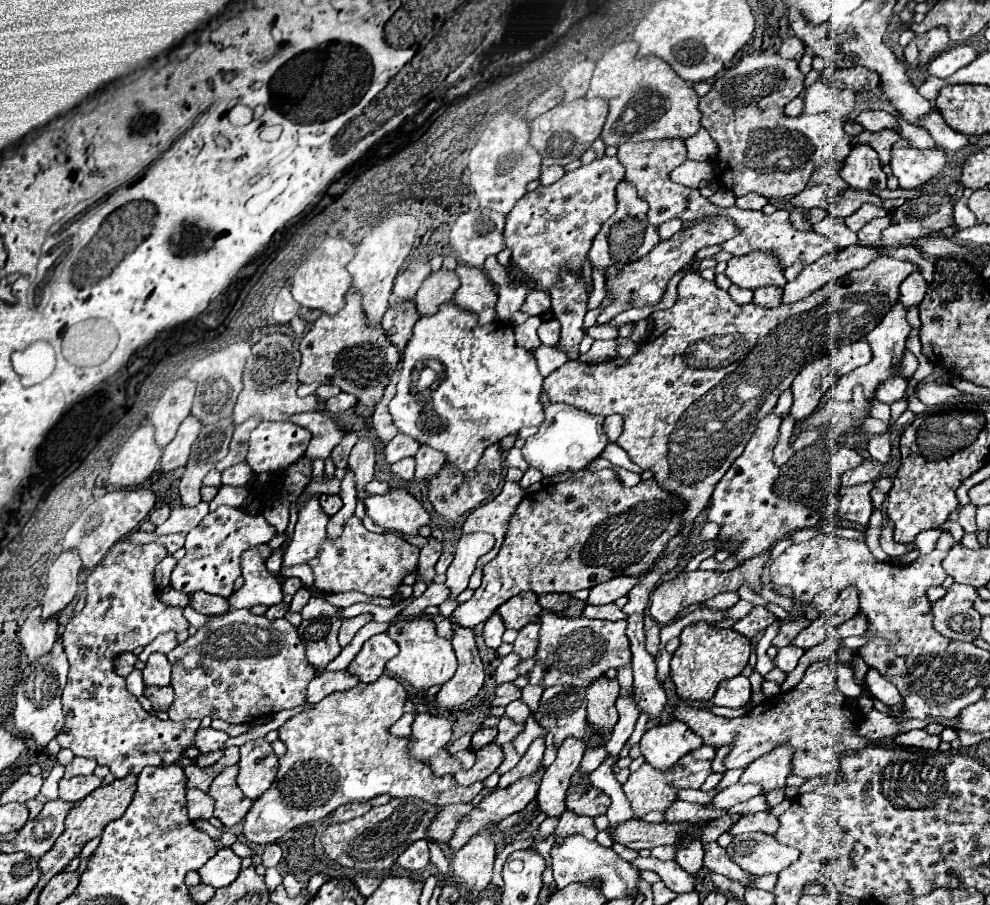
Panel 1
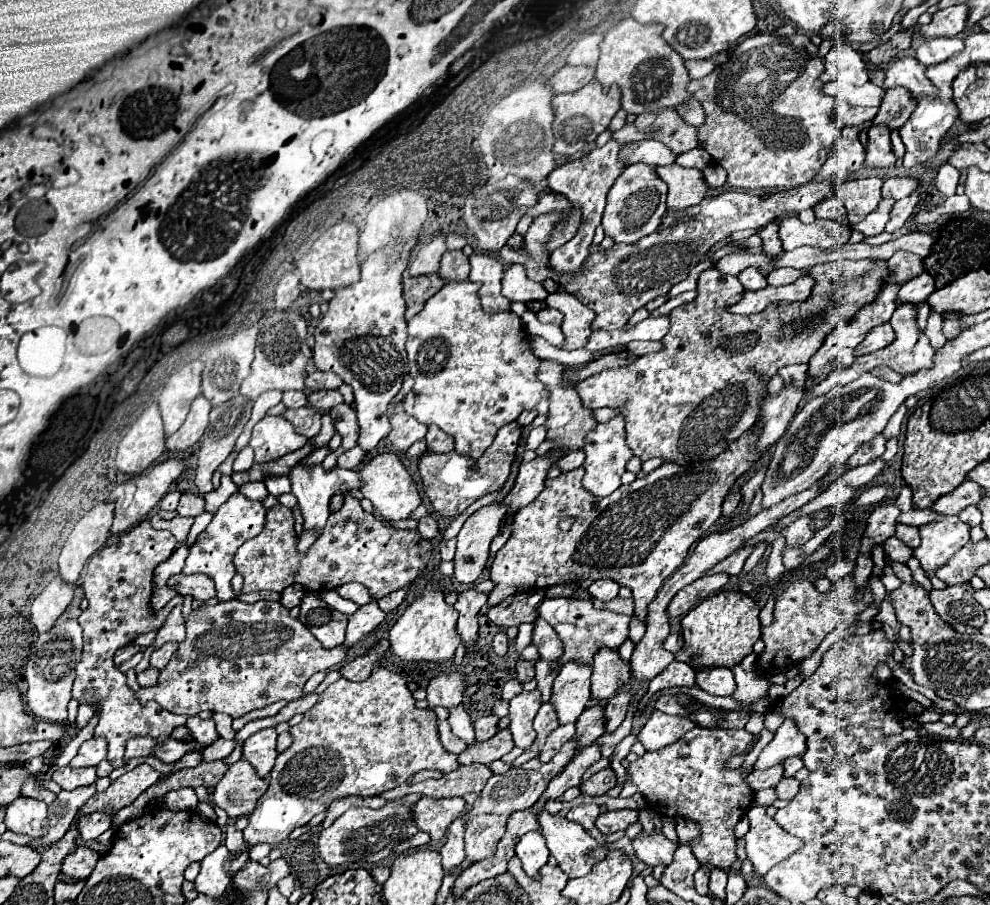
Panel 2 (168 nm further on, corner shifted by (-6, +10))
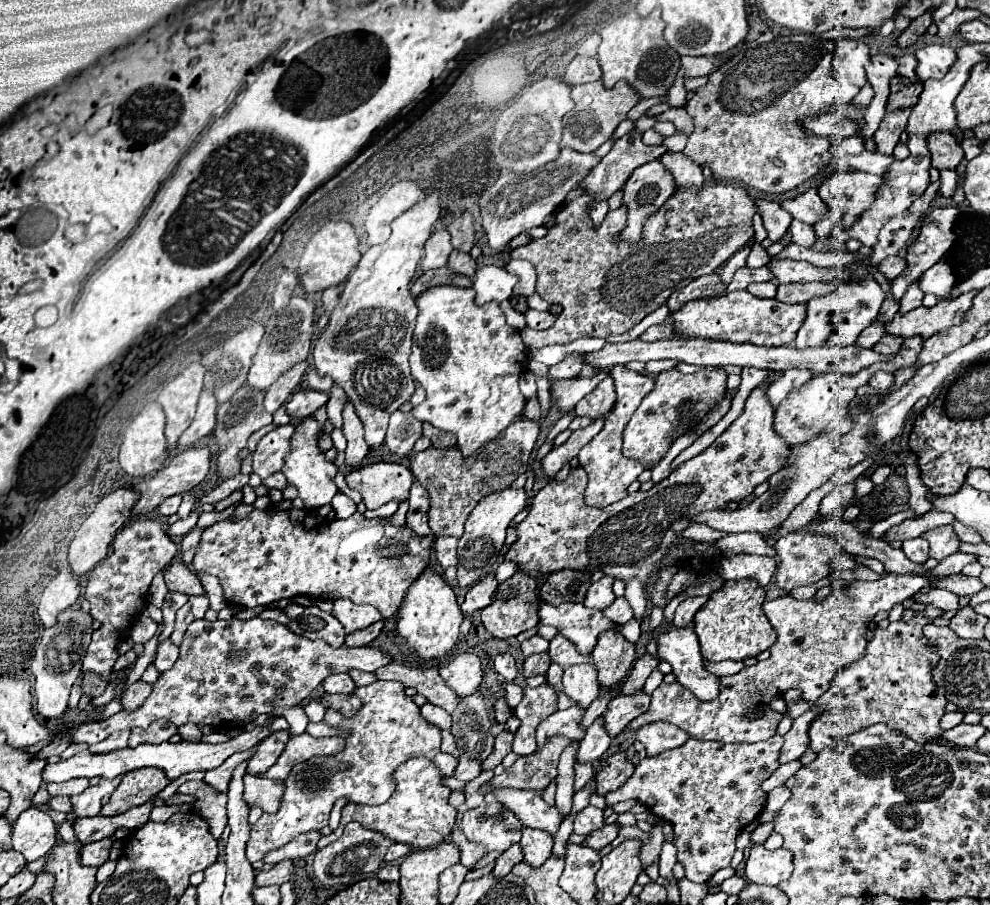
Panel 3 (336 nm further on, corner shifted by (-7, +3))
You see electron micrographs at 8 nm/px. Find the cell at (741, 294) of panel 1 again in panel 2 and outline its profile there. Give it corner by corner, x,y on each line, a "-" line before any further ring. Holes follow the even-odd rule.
745,268
737,278
745,290
761,290
767,286
765,274
761,274
757,268

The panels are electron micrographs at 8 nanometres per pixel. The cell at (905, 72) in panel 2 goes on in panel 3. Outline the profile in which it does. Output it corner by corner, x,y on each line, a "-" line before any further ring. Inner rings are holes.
912,53
900,55
896,61
898,61
898,75
902,75
902,77
910,77
910,81
912,81
912,79
916,79
916,77
914,77
916,57
914,57

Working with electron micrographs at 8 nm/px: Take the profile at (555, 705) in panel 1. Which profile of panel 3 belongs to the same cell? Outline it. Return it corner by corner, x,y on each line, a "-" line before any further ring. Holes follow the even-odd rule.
592,663
566,667
562,683
564,683
566,695
578,707
588,707
600,695
600,683
598,683
596,669

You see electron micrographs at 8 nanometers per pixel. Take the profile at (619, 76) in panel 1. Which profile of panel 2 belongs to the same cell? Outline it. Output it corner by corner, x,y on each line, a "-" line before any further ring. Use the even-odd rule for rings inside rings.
627,18
613,26
601,42
595,80
605,88
611,84
617,84
621,88
621,108
627,114
655,114
663,108
677,108
681,102
693,98
693,94
687,90
691,78
687,74
685,62
661,38
661,32
663,26
641,26
633,18

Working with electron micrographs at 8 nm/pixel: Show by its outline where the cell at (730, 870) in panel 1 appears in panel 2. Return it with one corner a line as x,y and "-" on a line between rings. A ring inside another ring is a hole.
697,726
675,744
645,752
627,768
649,808
661,816
683,816
699,822
701,838
691,844
693,854
699,862
709,862
721,870
727,870
737,860
733,828
753,804
753,790
743,782
747,774
725,770
725,760
743,752
751,742
753,736
747,730
711,730

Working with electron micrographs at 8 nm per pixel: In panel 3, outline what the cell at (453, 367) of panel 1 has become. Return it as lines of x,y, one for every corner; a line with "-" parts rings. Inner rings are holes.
454,285
430,287
416,297
416,305
420,315
414,329
410,373
414,381
426,389
426,399
414,407
412,413
418,417
418,421
428,421
442,431
454,433
462,455
468,457
484,443
498,437
498,433
522,413
526,397
518,389
518,379
528,365
528,349
522,343
520,333
506,323
498,303
492,301
482,307
474,303
474,289
462,289

